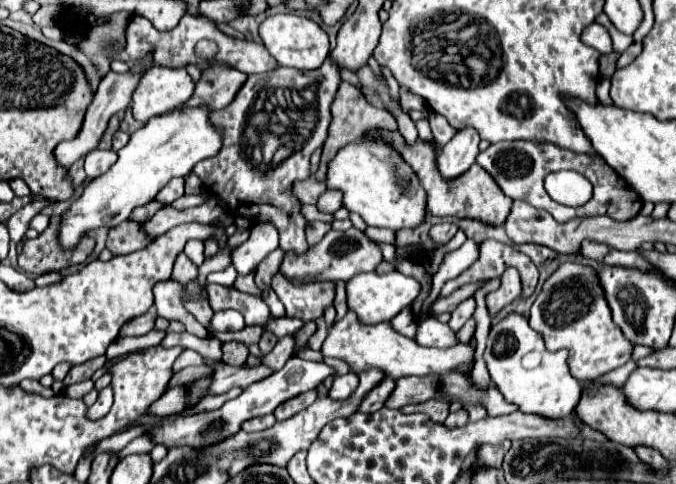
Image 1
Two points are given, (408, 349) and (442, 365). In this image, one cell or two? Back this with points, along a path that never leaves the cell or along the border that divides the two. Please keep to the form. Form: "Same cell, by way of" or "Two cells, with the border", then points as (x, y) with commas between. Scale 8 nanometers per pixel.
Same cell, by way of (423, 360)

